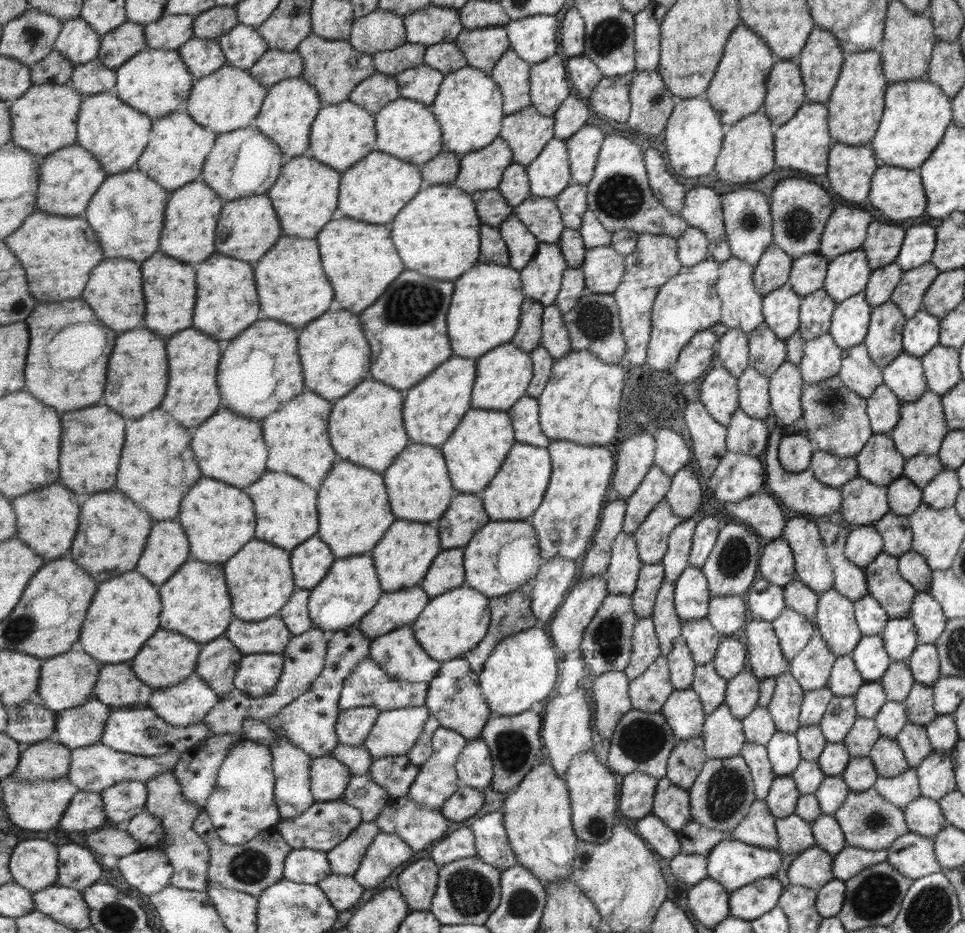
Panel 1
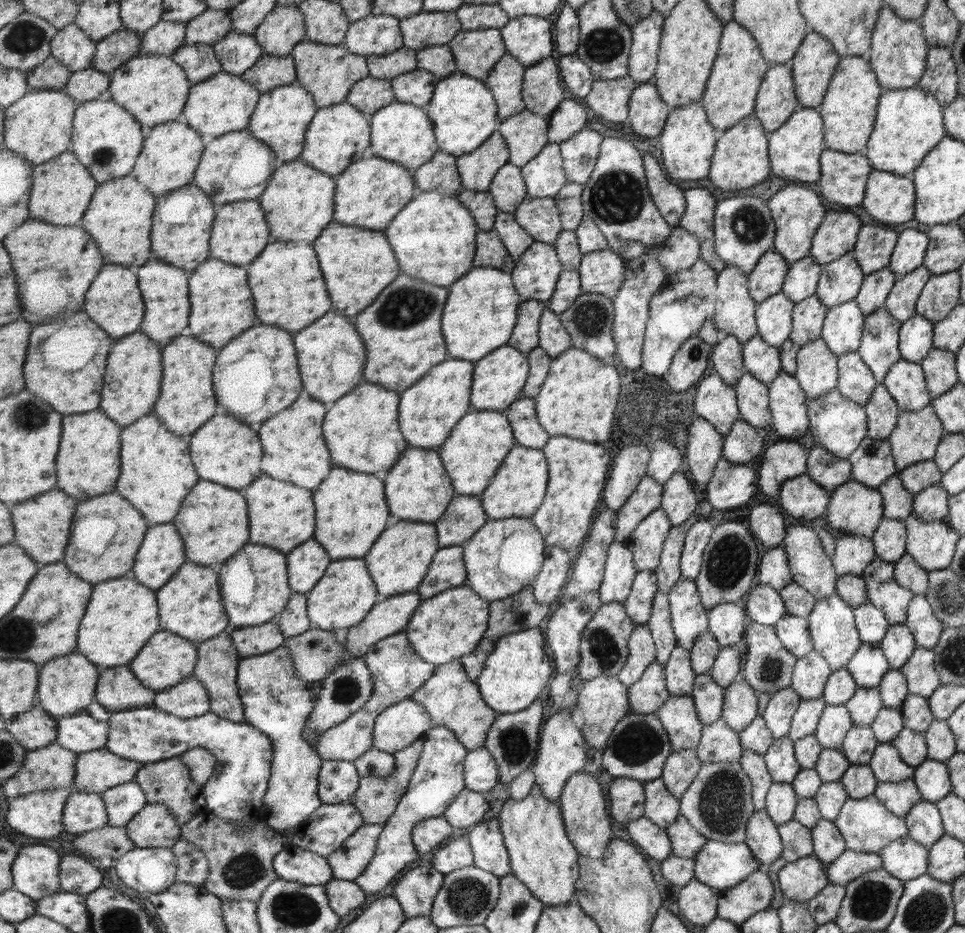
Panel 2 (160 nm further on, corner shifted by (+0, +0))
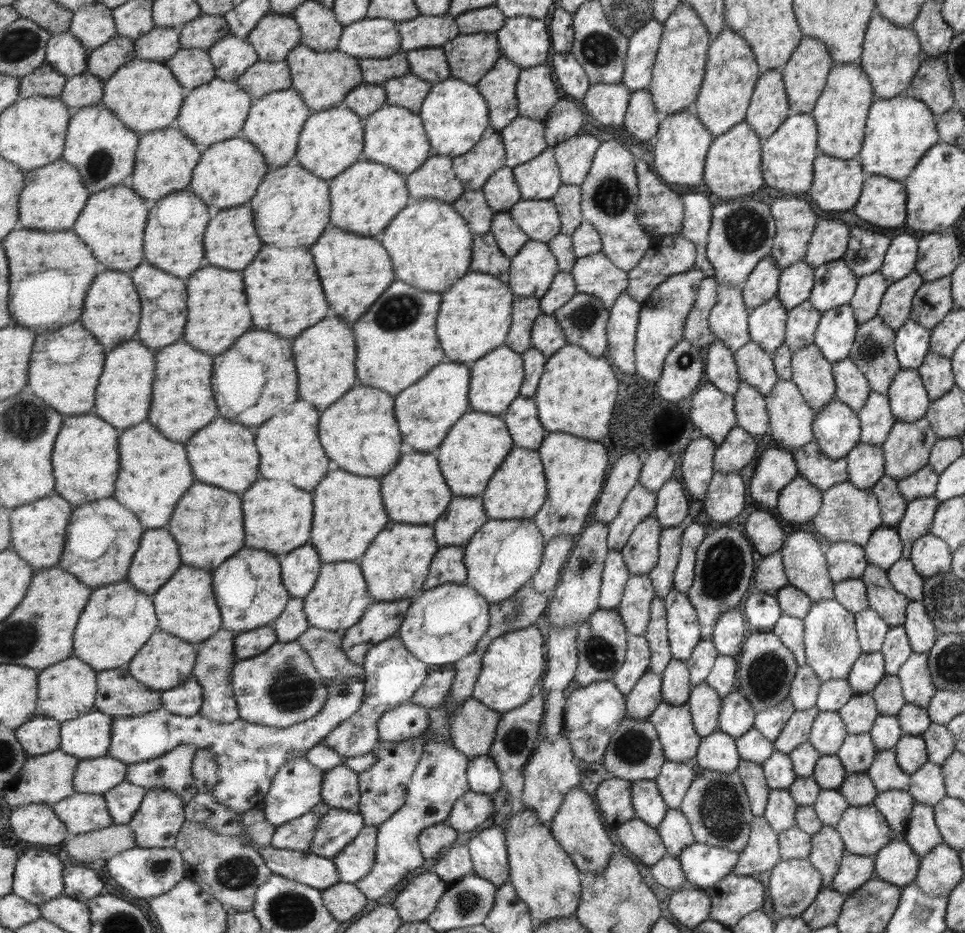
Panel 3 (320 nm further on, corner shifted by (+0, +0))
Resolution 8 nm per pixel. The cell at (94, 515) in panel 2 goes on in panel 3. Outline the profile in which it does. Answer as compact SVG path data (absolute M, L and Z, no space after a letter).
M115 498L79 506L73 512L73 522L69 524L69 542L65 558L61 558L61 566L95 589L126 580L133 556L141 546L143 532L145 528L139 518Z

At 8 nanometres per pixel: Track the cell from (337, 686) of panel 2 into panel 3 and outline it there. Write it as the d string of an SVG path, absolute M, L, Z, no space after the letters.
M346 673L326 680L329 696L324 710L315 718L289 728L258 725L241 718L223 724L205 718L201 712L195 716L185 716L173 714L164 706L141 715L114 717L112 745L108 754L131 764L159 758L180 744L209 749L211 757L220 764L220 784L213 792L214 797L241 814L251 808L262 807L280 769L292 758L301 758L307 754L361 708L366 693L363 680L364 678L350 677Z

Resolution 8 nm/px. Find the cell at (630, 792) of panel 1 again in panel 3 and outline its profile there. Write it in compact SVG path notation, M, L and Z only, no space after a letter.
M611 776L598 785L596 799L602 817L609 824L622 825L636 817L631 780Z

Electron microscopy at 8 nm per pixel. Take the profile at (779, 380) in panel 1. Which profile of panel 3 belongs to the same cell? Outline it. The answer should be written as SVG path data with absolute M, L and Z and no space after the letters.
M781 378L764 400L769 410L771 438L779 449L793 452L812 441L814 413L805 405L796 383Z

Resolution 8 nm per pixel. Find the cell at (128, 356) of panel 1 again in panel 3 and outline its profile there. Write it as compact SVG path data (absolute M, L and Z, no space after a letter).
M141 340L125 342L125 346L119 346L117 350L107 354L105 374L101 376L101 384L97 388L95 414L121 430L148 420L154 394L153 380L155 380L155 354L147 346L141 346Z

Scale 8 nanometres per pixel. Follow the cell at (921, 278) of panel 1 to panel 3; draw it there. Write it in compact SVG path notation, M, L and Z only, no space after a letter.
M913 269L903 278L887 285L876 315L891 330L897 330L908 318L911 298L922 282L922 278Z

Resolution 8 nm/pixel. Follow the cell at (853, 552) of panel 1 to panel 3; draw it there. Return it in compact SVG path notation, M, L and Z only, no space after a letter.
M827 543L823 548L823 553L833 583L847 578L859 579L868 565L862 547L853 543Z

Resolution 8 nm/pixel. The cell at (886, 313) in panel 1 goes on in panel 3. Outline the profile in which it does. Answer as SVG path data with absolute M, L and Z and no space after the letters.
M877 315L857 325L853 344L849 349L848 358L863 374L869 391L886 395L893 375L900 369L894 351L894 330L891 330Z

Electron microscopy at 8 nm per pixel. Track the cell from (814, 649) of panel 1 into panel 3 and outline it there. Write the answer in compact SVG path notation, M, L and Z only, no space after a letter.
M806 664L797 669L796 678L793 678L792 688L789 689L789 700L795 710L807 710L814 707L820 684L813 670Z

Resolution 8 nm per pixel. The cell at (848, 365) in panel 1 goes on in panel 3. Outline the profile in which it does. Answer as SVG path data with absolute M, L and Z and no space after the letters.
M848 357L831 365L834 380L834 398L857 413L865 404L869 394L869 384Z

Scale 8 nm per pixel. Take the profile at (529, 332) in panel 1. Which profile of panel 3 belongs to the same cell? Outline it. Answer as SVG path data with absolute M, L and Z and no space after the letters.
M515 295L512 326L506 344L514 351L524 353L532 346L532 330L536 318L542 313L540 298Z

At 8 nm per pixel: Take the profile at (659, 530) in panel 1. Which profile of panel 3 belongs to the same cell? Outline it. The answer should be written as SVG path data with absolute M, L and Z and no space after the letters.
M654 513L637 526L622 550L632 575L648 575L656 568L660 561L660 540L663 529L663 525Z

